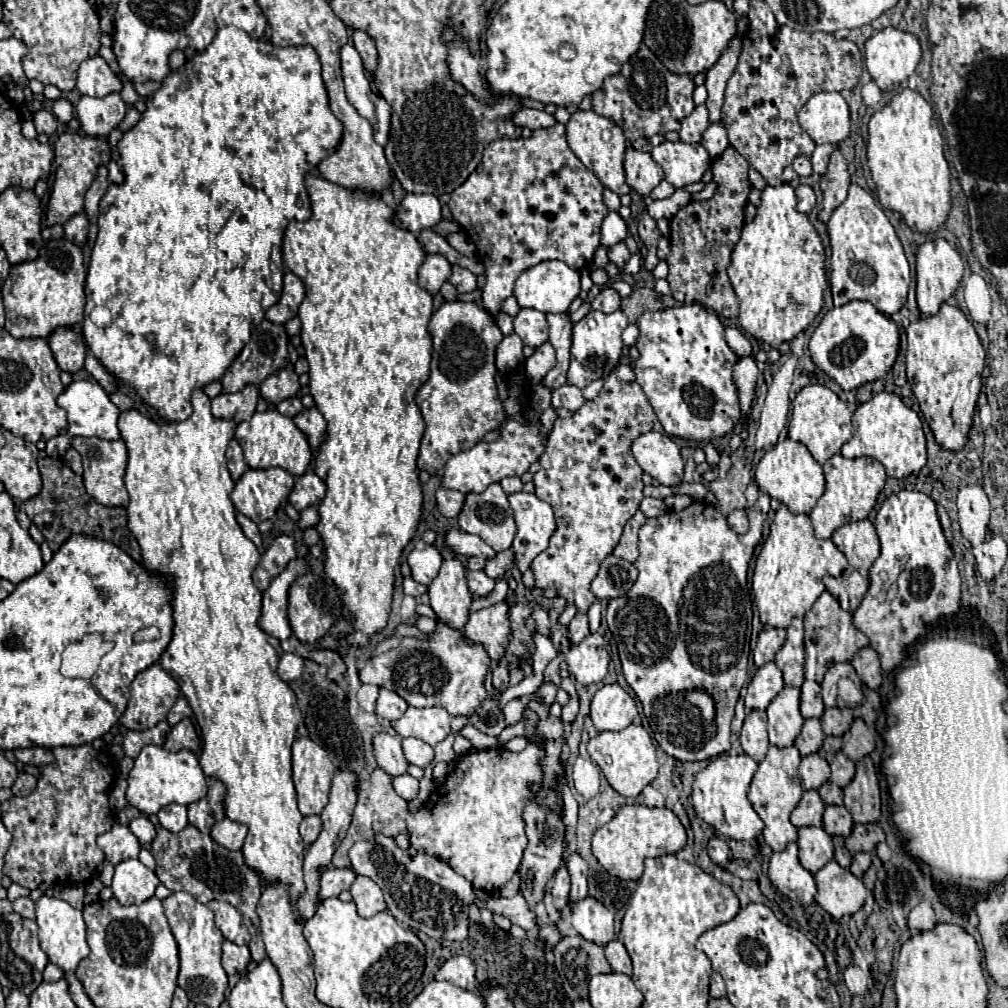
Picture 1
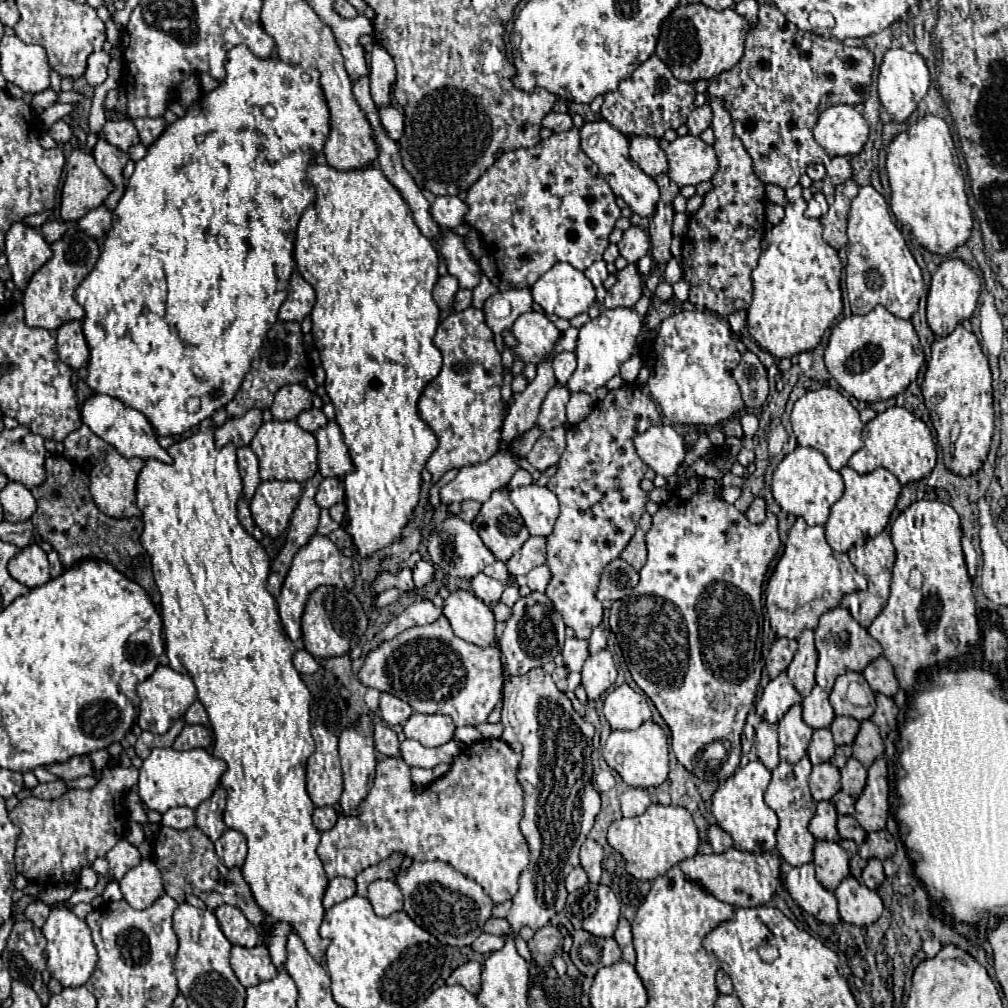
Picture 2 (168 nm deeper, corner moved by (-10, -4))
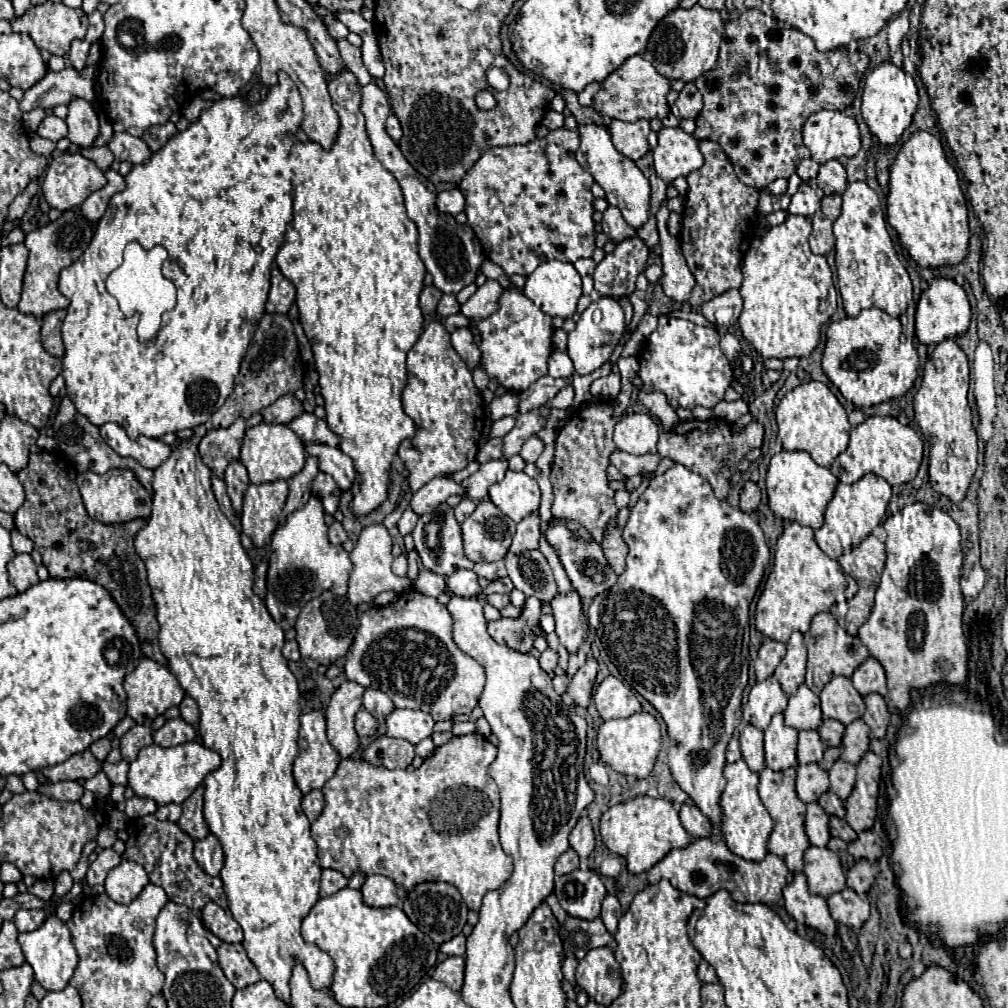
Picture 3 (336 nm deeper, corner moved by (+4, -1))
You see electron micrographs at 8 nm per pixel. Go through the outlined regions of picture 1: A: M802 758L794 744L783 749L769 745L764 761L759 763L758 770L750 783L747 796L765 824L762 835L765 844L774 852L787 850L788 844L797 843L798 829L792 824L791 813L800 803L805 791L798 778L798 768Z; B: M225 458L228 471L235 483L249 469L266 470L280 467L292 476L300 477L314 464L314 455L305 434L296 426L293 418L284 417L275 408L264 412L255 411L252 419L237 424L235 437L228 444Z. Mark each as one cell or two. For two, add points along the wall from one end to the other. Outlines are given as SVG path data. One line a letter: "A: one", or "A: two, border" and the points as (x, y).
A: one
B: two, border (234, 438), (240, 445), (244, 461), (249, 468)

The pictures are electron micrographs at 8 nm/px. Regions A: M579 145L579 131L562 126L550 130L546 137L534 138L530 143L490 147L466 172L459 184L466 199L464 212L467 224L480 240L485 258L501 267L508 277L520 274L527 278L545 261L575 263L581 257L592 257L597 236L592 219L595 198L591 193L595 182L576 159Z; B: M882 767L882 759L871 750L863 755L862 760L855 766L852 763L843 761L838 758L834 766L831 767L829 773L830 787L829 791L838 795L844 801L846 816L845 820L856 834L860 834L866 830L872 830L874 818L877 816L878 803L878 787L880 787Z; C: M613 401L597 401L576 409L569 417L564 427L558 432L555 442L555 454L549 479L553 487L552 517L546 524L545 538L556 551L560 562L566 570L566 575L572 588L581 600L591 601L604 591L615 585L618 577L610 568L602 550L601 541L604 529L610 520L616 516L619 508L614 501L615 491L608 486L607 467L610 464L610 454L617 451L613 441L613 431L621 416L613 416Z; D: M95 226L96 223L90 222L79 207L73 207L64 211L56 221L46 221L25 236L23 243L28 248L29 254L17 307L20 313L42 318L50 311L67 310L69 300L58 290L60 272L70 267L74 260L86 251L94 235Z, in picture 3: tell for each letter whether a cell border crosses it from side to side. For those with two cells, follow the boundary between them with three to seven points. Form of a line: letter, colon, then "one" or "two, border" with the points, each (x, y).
A: one
B: two, border (856, 766), (853, 788), (845, 802)
C: two, border (552, 516), (565, 518), (571, 530), (600, 544)
D: one

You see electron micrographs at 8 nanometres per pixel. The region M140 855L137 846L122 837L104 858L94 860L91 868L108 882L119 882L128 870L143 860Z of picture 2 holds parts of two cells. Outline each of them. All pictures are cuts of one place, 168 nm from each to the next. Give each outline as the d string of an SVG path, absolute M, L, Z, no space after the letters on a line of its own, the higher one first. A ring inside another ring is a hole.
M124 837L108 851L105 857L108 860L109 871L116 881L119 882L128 870L131 870L134 866L138 866L138 863L143 860L140 855L137 846L128 842Z
M106 857L97 858L97 860L94 860L91 868L93 868L93 870L96 873L101 874L108 882L118 882L116 881L115 877L110 873L109 871L110 867L107 861L108 860L106 860Z

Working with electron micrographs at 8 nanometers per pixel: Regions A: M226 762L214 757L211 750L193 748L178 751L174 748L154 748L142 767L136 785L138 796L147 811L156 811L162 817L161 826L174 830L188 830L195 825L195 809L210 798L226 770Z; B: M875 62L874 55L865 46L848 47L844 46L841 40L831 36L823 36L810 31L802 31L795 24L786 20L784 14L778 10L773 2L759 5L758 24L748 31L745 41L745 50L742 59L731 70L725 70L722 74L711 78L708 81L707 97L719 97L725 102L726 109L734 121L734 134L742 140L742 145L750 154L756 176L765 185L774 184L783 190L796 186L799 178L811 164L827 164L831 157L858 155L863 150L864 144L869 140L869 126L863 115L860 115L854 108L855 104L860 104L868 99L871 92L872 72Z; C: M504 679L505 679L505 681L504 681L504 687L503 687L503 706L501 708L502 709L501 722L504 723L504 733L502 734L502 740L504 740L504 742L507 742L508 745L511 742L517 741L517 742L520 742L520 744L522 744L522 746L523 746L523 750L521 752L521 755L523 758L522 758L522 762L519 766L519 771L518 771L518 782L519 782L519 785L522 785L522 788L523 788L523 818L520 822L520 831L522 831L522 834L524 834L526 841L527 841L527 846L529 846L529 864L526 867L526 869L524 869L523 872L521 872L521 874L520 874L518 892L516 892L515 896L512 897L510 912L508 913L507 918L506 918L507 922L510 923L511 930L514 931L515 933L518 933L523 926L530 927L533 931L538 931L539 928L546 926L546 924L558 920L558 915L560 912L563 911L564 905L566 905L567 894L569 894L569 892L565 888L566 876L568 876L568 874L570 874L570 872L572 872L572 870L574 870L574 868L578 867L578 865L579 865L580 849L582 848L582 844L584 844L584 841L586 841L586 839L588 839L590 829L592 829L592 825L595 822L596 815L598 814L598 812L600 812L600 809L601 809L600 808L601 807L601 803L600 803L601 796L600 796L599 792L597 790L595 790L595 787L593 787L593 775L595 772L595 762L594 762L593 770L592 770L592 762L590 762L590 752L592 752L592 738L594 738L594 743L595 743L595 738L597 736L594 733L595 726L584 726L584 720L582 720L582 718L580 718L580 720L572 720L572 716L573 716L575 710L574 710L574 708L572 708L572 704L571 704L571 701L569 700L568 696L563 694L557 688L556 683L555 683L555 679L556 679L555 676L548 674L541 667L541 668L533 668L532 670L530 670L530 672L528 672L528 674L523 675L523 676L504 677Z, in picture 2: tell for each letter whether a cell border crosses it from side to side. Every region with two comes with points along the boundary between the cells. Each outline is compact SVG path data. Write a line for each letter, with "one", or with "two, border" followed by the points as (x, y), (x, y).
A: two, border (194, 810), (191, 807), (181, 805), (170, 807), (161, 815)
B: two, border (852, 107), (847, 103), (830, 105), (817, 117), (813, 125), (813, 139), (830, 157)
C: one

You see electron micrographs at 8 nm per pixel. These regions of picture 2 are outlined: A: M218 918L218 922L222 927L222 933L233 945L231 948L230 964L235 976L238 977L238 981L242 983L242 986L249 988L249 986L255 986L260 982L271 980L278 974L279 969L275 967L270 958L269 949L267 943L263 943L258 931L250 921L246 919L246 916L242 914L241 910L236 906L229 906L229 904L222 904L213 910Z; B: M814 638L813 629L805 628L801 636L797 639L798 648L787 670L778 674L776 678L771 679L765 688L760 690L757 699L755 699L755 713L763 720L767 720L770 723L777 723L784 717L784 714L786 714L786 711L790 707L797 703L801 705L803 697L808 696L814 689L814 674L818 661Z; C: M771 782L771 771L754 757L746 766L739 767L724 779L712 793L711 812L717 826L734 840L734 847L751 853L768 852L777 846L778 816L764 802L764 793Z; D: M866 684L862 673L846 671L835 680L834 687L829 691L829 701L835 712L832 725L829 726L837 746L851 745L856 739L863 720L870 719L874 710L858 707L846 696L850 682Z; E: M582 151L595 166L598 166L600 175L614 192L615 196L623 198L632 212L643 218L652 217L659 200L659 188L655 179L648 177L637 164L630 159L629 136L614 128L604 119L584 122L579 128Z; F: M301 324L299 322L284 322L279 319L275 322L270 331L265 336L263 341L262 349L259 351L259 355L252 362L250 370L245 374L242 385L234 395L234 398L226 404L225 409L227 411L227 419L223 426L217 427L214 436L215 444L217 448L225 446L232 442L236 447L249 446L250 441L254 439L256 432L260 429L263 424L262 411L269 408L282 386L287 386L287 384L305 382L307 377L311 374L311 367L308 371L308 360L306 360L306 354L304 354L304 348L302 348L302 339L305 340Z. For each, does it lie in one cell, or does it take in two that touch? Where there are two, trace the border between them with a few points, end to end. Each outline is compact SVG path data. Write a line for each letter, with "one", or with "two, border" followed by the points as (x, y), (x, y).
A: two, border (261, 942), (252, 947), (233, 945)
B: two, border (786, 671), (793, 687), (803, 696)
C: one
D: two, border (835, 717), (838, 715), (849, 715), (855, 717), (860, 723)
E: one
F: two, border (262, 410), (259, 407), (252, 407), (239, 416), (228, 418)

